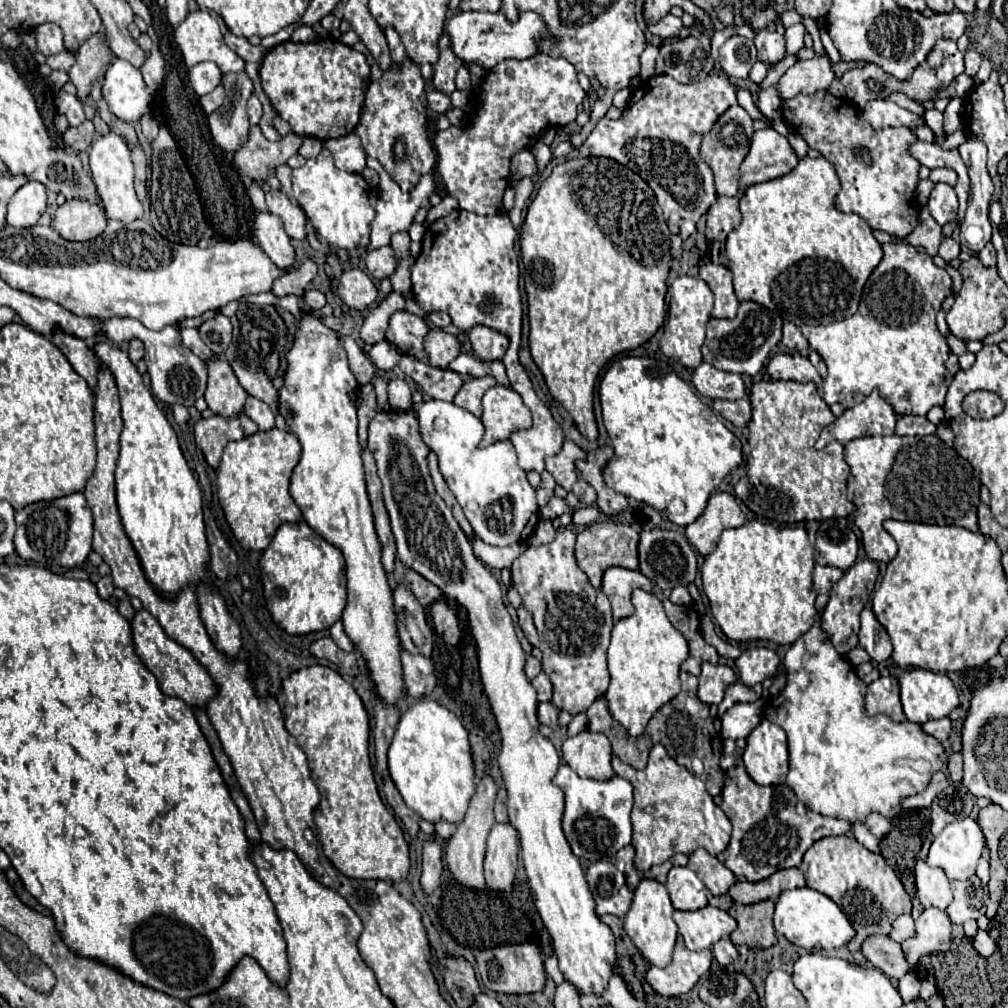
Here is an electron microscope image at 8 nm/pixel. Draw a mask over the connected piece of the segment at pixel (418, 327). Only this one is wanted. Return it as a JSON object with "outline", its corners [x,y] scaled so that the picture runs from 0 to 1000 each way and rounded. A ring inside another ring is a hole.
{"outline":[[[397,307],[389,311],[387,314],[387,324],[383,328],[383,338],[393,342],[393,346],[401,352],[413,354],[419,360],[425,360],[425,352],[419,346],[421,332],[425,330],[425,322],[419,314],[413,314],[405,311],[403,307]]]}

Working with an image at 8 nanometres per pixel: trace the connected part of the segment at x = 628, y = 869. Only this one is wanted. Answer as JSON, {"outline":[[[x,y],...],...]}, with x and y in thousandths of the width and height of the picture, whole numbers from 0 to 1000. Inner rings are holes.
{"outline":[[[627,838],[617,841],[610,849],[610,858],[614,864],[617,864],[621,870],[631,866],[628,852],[630,843]]]}

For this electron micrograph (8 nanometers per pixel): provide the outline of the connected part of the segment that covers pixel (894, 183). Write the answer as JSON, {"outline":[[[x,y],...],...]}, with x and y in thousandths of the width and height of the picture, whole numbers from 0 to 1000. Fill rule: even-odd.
{"outline":[[[812,90],[808,94],[794,92],[788,98],[776,98],[776,112],[784,128],[829,166],[835,180],[835,188],[829,193],[829,207],[853,213],[865,227],[899,235],[909,225],[907,189],[913,162],[903,154],[903,144],[911,136],[901,126],[867,130],[859,126],[855,112],[845,102],[837,100],[837,108],[831,108],[833,104],[835,100],[823,90]]]}

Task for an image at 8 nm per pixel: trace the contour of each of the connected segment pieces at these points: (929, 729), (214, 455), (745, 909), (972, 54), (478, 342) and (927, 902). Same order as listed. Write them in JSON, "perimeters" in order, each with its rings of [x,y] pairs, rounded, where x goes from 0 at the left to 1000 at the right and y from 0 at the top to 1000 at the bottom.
{"perimeters":[[[[940,711],[929,713],[929,715],[919,715],[919,717],[915,719],[915,723],[917,723],[921,729],[929,731],[931,735],[937,735],[937,733],[942,729],[942,721],[944,721],[944,717],[942,717]]],[[[236,410],[234,414],[222,414],[222,412],[210,412],[206,416],[198,416],[192,422],[192,436],[196,445],[200,445],[204,457],[208,463],[216,463],[220,447],[224,439],[240,436],[244,432],[250,432],[256,428],[254,420],[246,414],[246,428],[242,424],[244,412]]],[[[756,894],[750,898],[728,896],[722,904],[732,914],[730,924],[724,928],[728,938],[740,938],[744,941],[760,941],[770,936],[766,920],[768,894]]],[[[960,49],[958,51],[958,74],[960,76],[968,76],[968,72],[970,72],[970,68],[972,68],[972,63],[974,63],[974,57],[972,57],[972,53],[968,51],[968,49]]],[[[480,322],[468,324],[466,330],[464,330],[464,334],[466,334],[466,340],[470,344],[472,354],[476,354],[480,358],[498,356],[498,352],[504,346],[502,332],[498,332],[496,328],[490,328],[486,324],[480,324]]],[[[909,854],[907,870],[909,870],[911,892],[915,894],[917,900],[938,902],[944,896],[942,874],[938,872],[938,866],[935,862],[923,860],[917,854]]]]}

